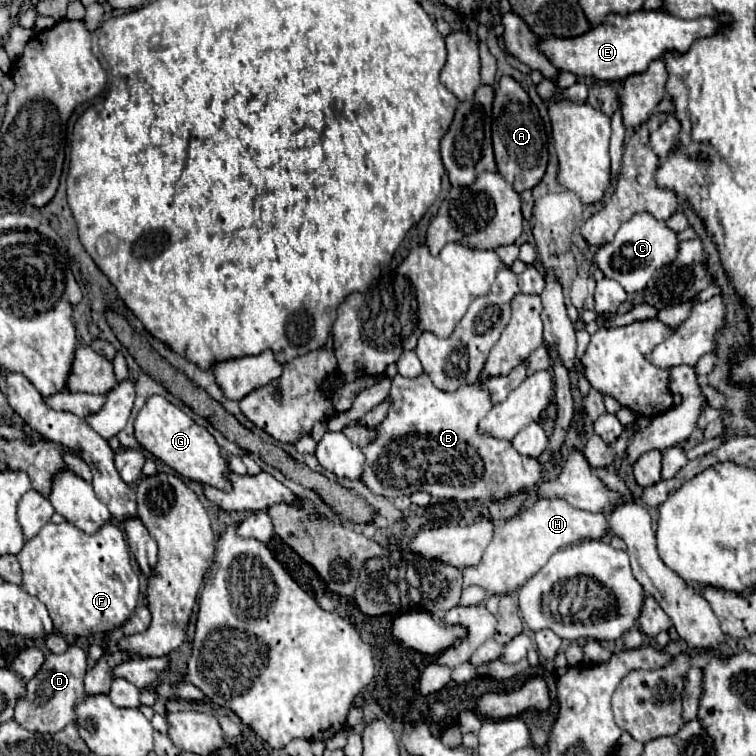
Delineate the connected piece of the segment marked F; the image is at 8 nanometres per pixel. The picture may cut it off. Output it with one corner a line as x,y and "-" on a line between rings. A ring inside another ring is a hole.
49,522
41,528
41,532
35,538
25,542
23,550
17,554
17,560
23,568
21,586
47,606
55,630
59,630
65,636
91,636
121,628
131,618
137,606
139,578
133,572
125,538
121,530
111,522
91,536
81,532
69,522
61,522
61,524

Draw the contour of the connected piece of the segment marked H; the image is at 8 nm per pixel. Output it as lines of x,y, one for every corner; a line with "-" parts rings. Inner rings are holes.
541,498
533,506
515,514
511,520
501,522
495,530
493,542
487,546
479,566
463,568
465,586
483,586
489,594
511,594
521,588
559,548
585,538
603,538
607,534
607,516
597,512
577,510
565,500

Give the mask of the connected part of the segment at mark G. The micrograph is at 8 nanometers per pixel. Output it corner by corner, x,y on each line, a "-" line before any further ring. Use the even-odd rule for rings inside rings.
151,396
145,402
135,418
135,438
147,452
163,460
183,478
195,480
199,484
209,484
219,490
231,490
231,480
227,478
227,460
215,438
205,428
197,426
189,416
185,416
177,406
167,402
163,396

